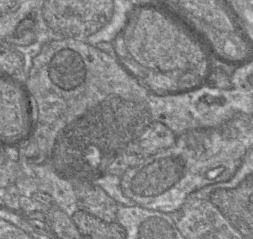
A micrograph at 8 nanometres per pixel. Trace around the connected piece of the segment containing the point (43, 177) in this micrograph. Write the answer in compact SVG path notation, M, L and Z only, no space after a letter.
M27 161L24 163L37 177L38 192L51 195L55 205L71 217L78 210L78 199L74 184L59 177L49 162L38 165Z

